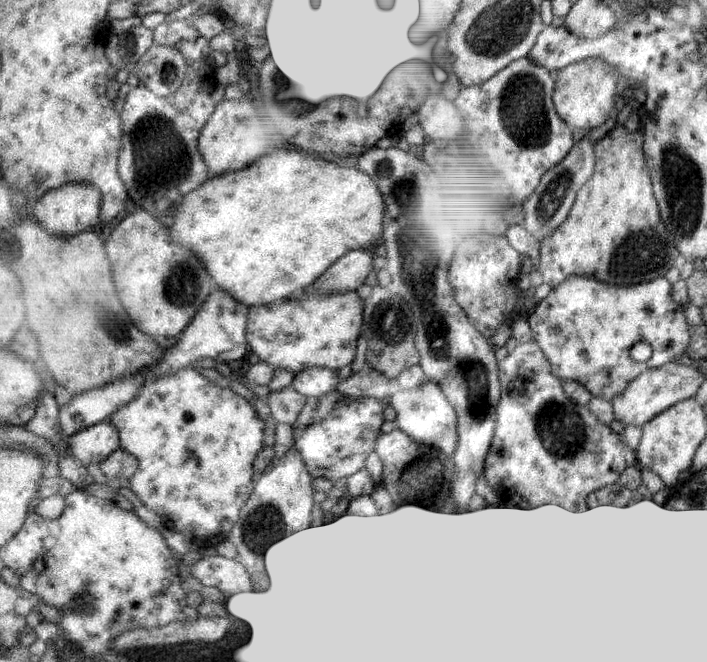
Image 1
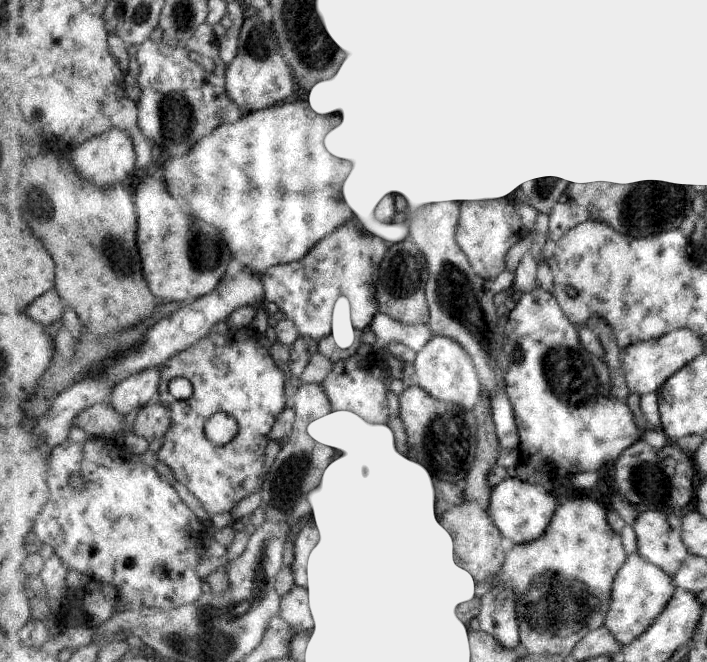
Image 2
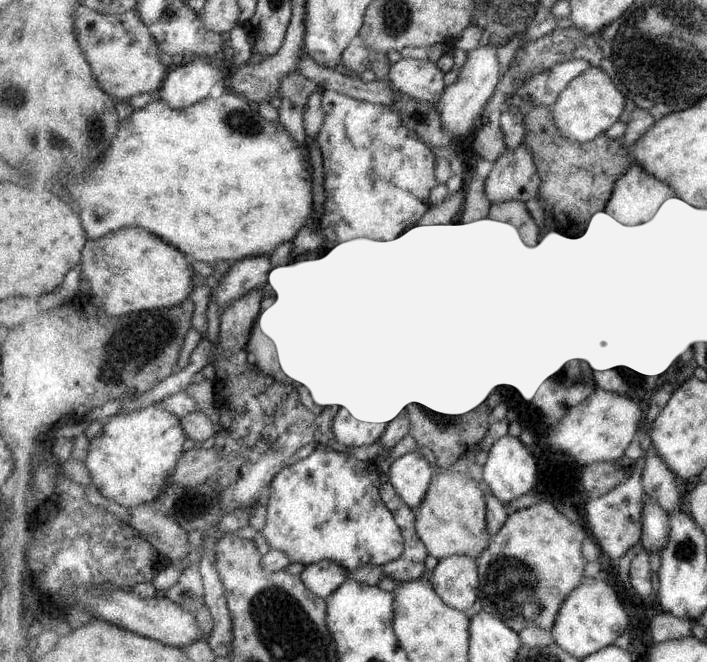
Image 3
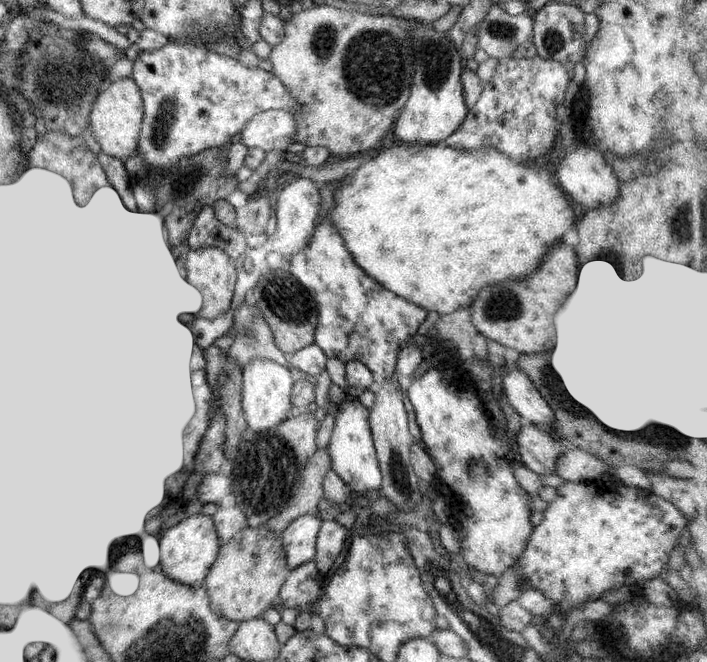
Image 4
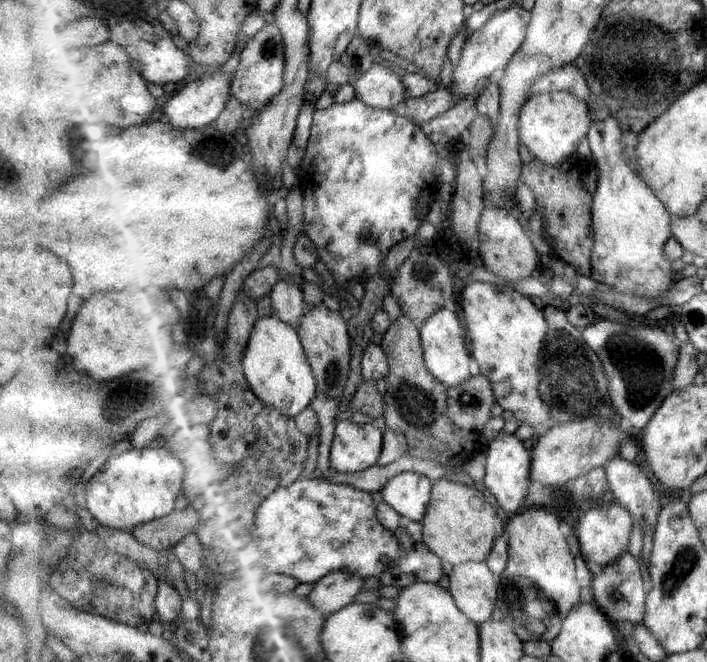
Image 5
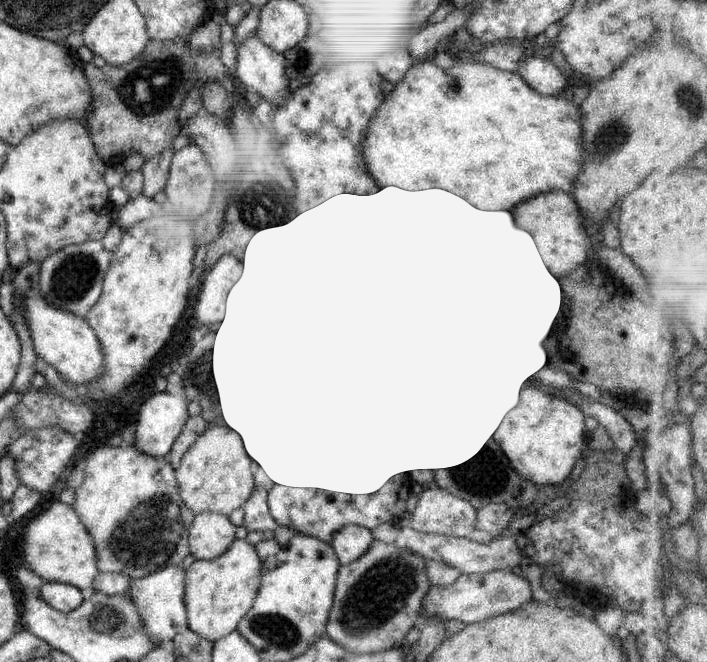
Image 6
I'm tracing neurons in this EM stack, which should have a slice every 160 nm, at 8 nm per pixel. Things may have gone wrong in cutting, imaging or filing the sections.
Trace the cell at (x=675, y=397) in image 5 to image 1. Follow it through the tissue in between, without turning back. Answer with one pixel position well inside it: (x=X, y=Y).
(x=669, y=444)

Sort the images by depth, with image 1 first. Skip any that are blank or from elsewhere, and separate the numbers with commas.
1, 2, 4, 6, 3, 5

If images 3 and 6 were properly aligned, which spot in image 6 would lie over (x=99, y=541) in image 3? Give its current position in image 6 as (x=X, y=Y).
(x=572, y=518)

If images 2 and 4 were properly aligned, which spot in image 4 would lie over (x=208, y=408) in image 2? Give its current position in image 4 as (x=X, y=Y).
(x=490, y=449)

